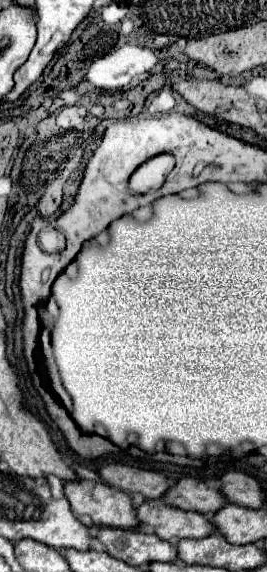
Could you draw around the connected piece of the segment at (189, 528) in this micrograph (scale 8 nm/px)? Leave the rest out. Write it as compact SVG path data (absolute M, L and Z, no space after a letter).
M162 499L144 501L138 509L138 519L142 523L154 525L160 539L202 539L208 537L214 529L210 517L194 511L182 511L176 507L170 507Z

